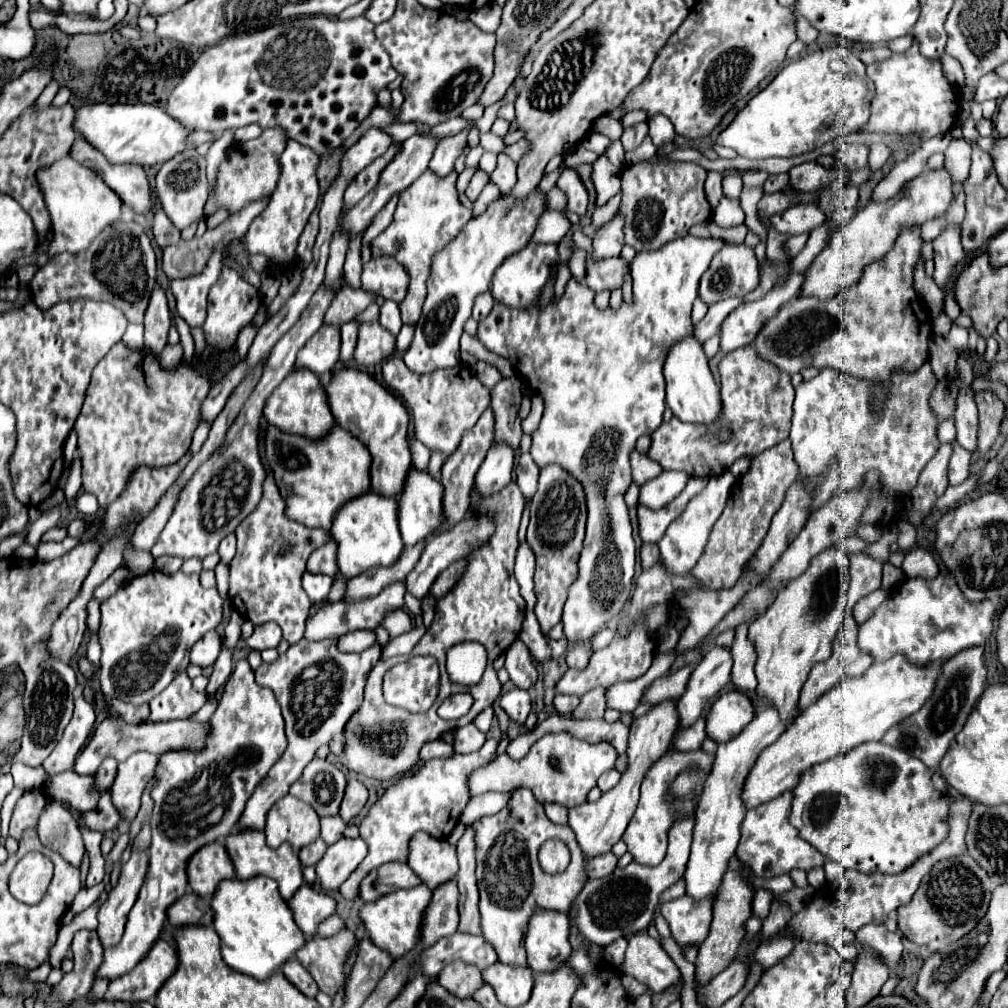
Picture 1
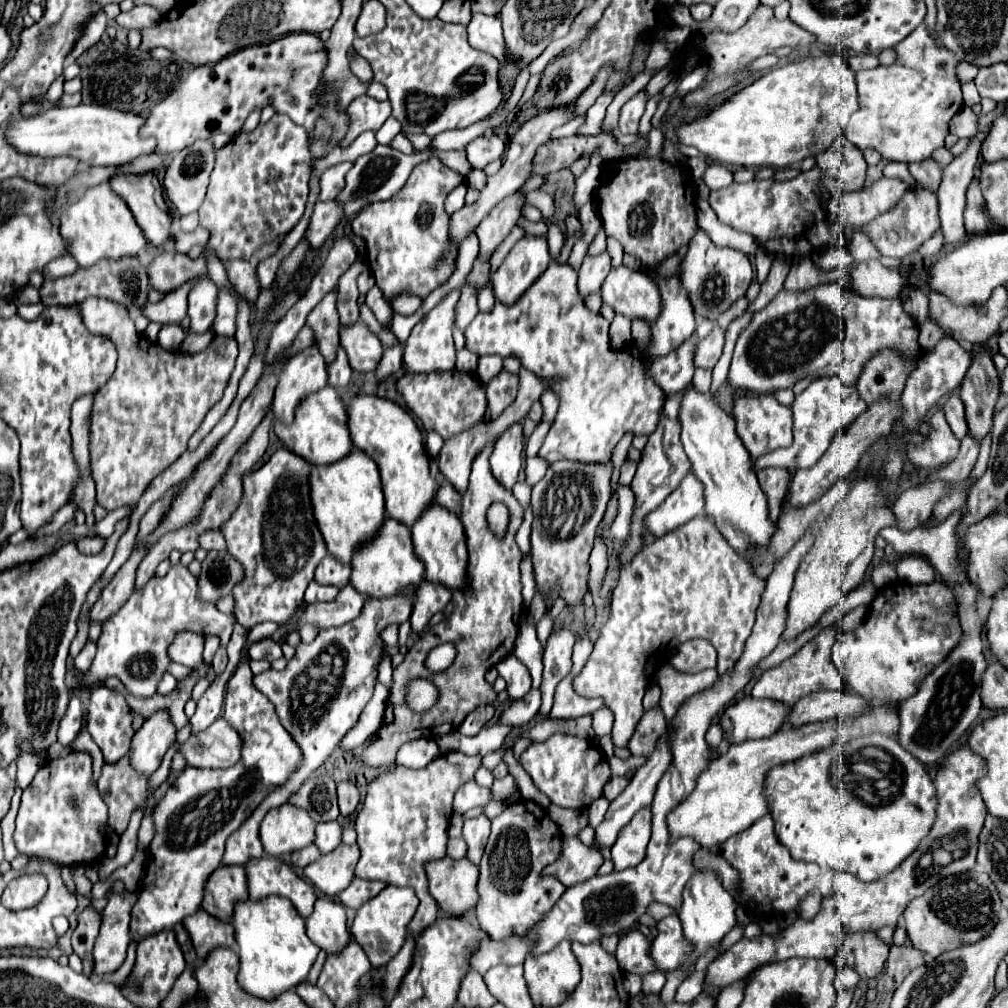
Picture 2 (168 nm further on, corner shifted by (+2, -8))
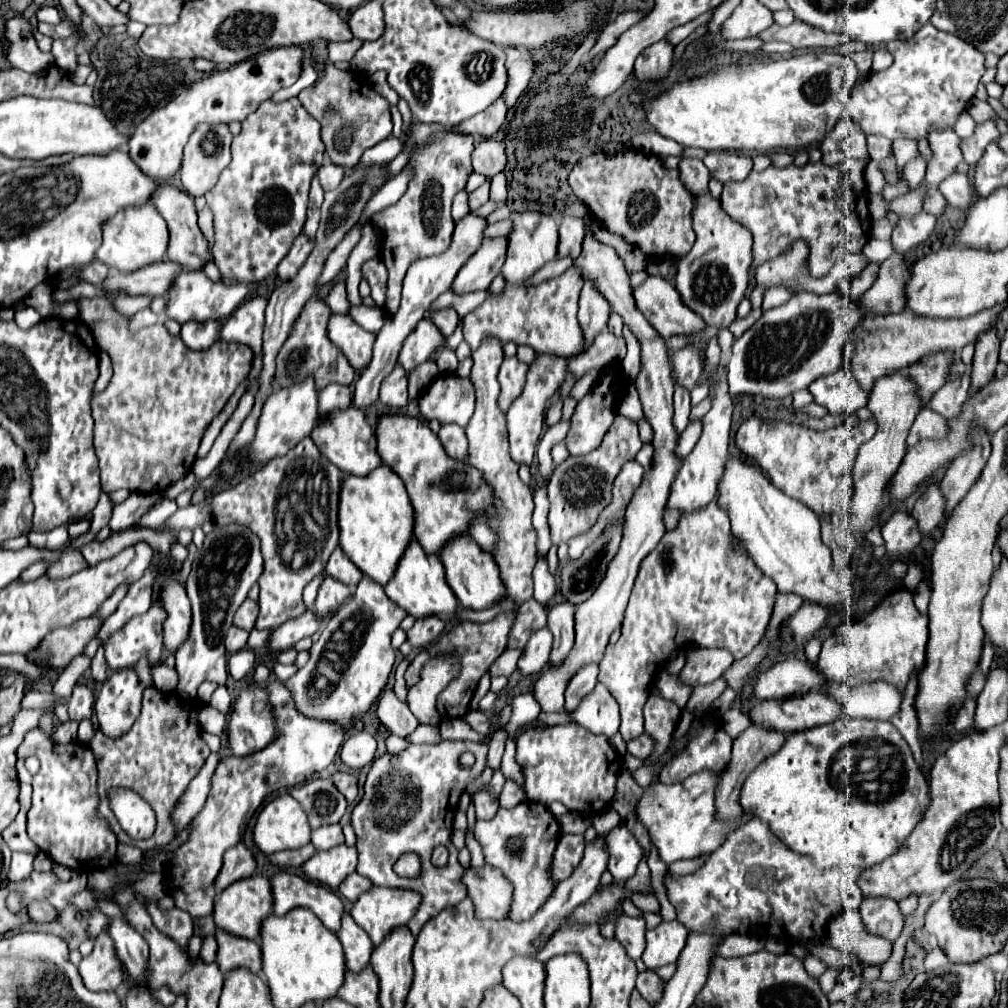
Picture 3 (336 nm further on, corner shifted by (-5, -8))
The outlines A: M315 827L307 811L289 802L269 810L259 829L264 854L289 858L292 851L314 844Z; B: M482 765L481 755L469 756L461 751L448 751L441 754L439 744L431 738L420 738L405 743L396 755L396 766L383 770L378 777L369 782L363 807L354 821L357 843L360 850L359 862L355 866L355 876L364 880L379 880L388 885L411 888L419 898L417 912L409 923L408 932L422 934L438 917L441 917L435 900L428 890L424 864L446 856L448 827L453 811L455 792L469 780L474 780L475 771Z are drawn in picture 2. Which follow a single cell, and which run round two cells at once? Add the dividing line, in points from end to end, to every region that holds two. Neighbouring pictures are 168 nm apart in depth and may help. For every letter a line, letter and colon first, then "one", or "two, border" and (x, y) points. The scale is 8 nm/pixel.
A: one
B: two, border (441, 755), (433, 758), (421, 768), (396, 765)

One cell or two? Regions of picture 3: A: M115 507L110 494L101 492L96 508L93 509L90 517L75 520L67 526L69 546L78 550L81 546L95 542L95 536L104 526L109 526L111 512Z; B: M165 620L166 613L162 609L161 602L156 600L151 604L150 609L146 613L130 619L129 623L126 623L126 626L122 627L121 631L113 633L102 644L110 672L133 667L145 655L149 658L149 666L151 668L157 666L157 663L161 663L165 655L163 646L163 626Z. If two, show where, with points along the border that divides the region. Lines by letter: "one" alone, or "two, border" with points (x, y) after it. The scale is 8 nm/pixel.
A: two, border (91, 518), (87, 531), (69, 540)
B: one

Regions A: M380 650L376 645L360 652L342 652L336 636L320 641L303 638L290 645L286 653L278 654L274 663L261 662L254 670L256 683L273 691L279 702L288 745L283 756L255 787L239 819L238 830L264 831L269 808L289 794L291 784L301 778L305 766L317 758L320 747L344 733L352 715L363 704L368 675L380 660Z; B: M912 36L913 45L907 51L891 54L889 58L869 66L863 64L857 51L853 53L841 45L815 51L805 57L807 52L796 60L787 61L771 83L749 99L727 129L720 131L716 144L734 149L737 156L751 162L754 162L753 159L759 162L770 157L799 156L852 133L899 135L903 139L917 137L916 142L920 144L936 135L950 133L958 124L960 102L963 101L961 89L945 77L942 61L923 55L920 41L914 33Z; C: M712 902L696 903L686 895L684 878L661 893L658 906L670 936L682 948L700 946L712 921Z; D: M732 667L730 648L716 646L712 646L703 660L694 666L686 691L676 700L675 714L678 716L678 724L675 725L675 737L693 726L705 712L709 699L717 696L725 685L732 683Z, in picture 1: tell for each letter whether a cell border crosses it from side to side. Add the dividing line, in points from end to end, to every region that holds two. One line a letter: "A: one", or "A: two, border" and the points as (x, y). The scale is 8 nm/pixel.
A: one
B: two, border (866, 66), (865, 77), (871, 87), (868, 99), (869, 116), (856, 132)
C: two, border (685, 894), (672, 898), (659, 907)
D: one

